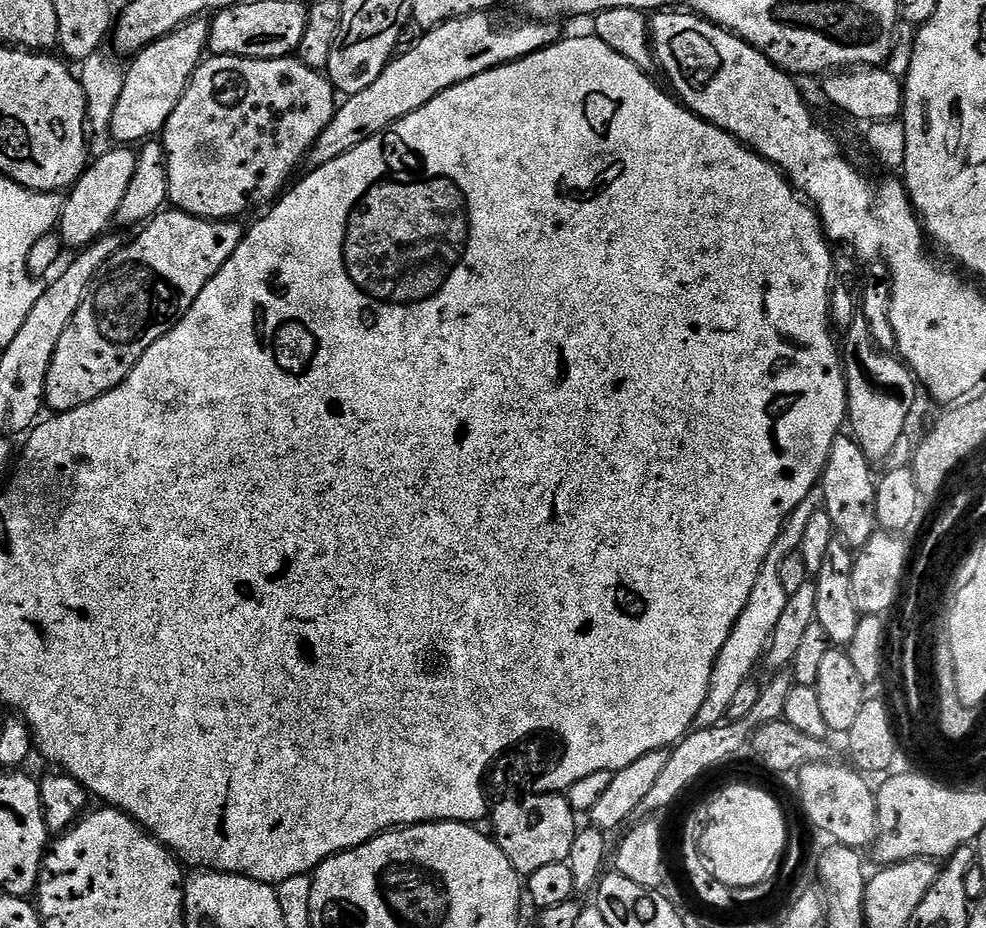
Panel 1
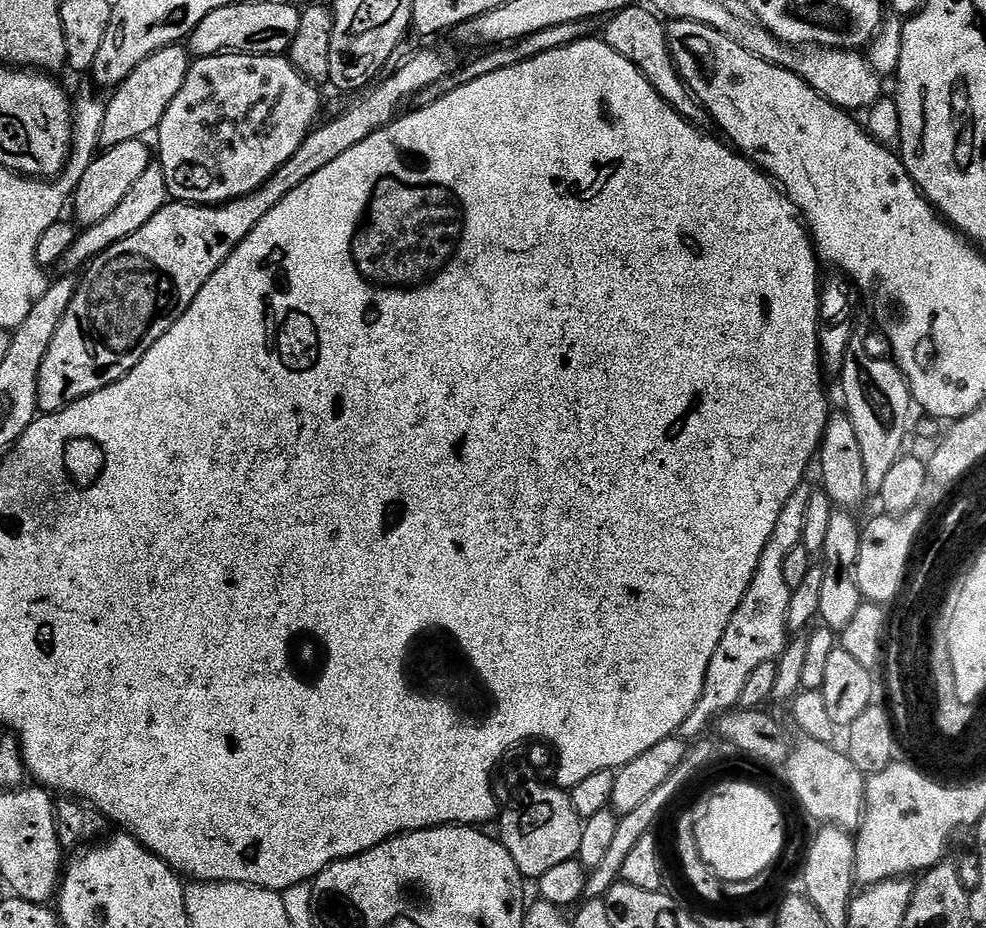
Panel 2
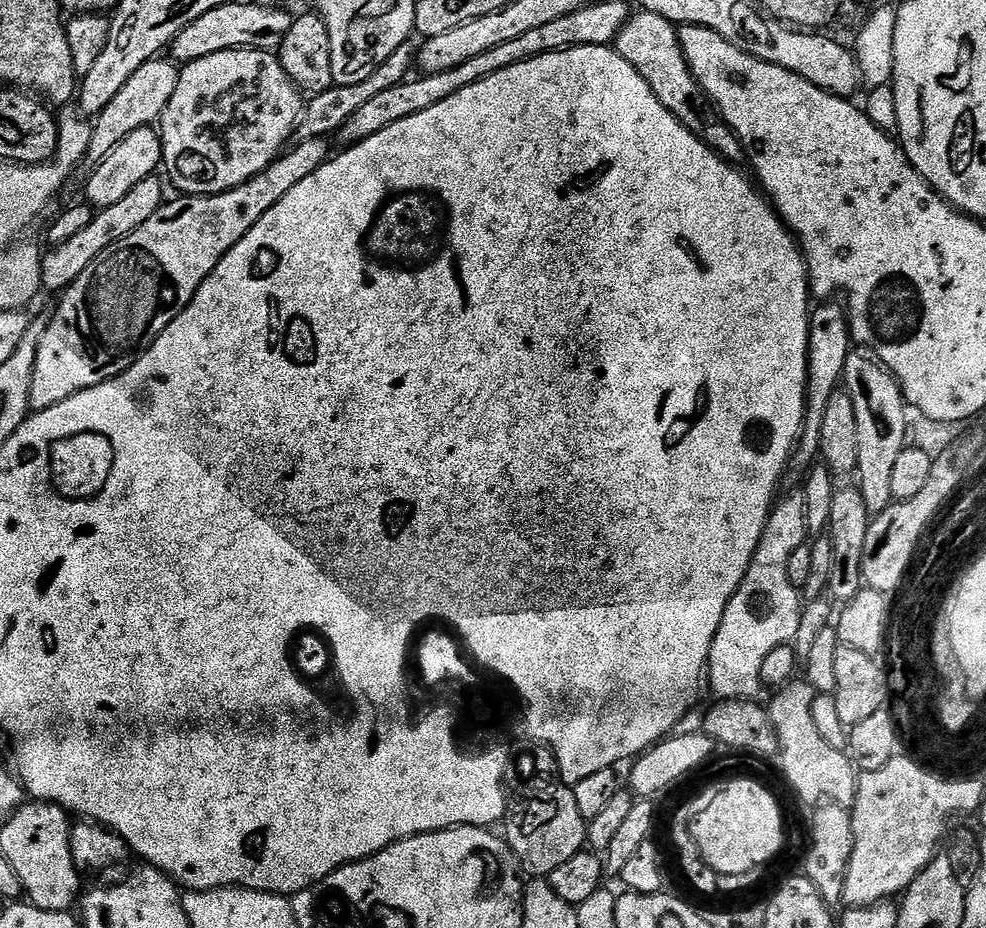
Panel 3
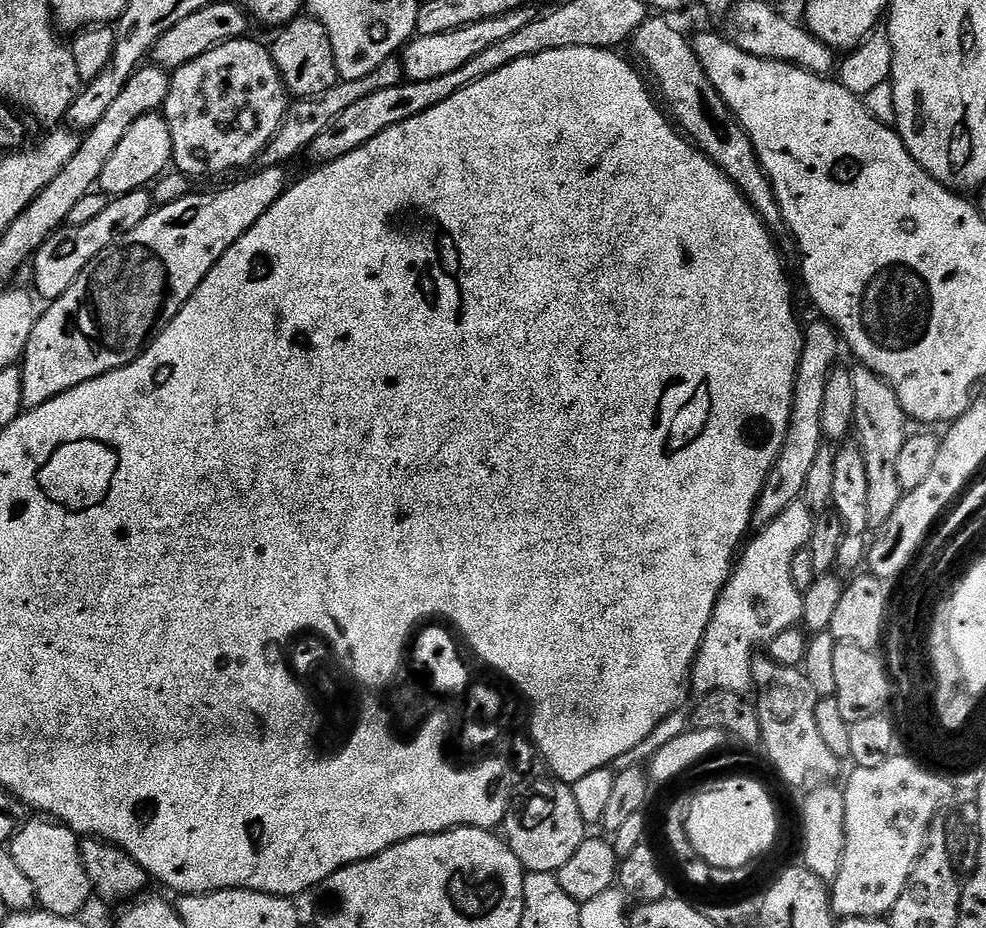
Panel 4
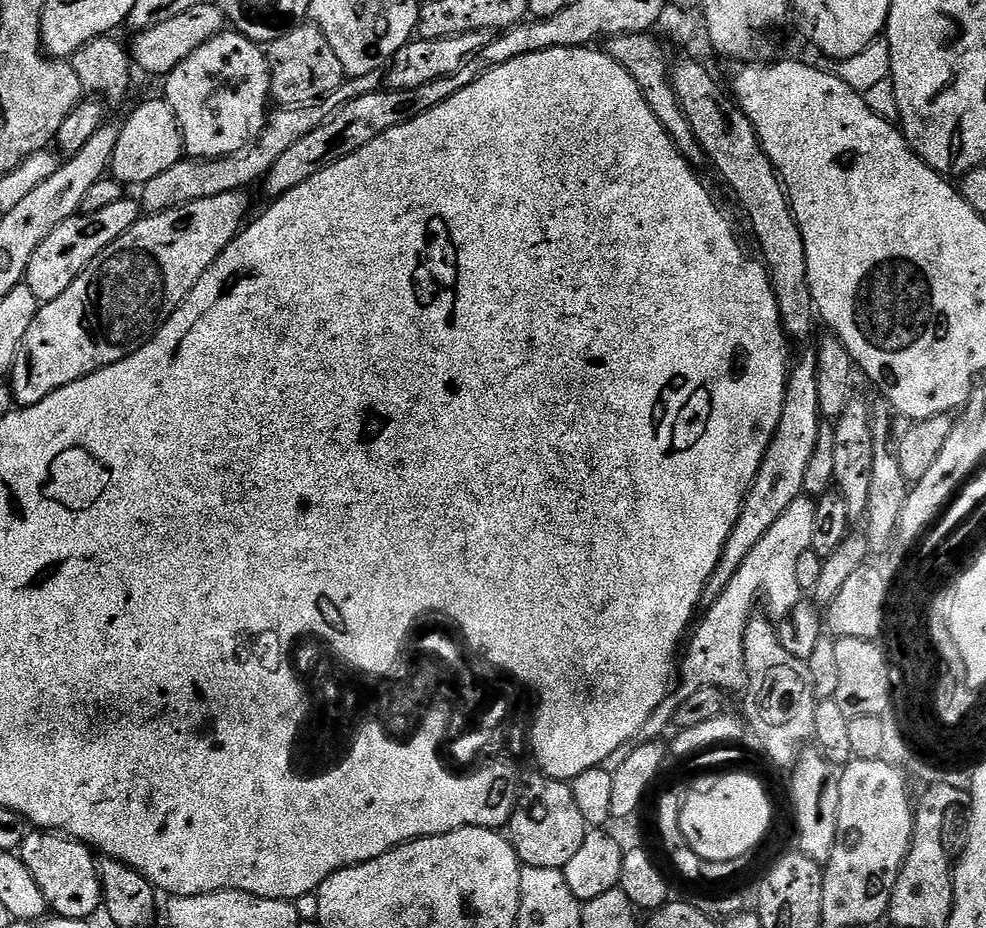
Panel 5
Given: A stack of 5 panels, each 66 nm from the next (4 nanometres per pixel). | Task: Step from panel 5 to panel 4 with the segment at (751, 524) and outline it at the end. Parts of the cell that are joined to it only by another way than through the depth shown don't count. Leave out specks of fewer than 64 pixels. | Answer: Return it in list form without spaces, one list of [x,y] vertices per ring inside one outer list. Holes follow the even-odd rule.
[[[816,318],[812,325],[803,329],[804,341],[802,342],[802,354],[798,358],[798,370],[796,371],[796,381],[794,382],[794,402],[792,403],[792,413],[790,414],[790,426],[786,430],[786,442],[774,462],[774,466],[768,471],[766,482],[762,486],[762,494],[758,498],[756,508],[752,511],[753,525],[763,526],[774,521],[791,503],[799,501],[804,494],[804,483],[806,474],[810,474],[810,466],[814,458],[818,458],[818,450],[825,443],[822,434],[822,401],[826,390],[828,375],[833,368],[837,367],[842,352],[842,341],[835,328],[823,318]]]

